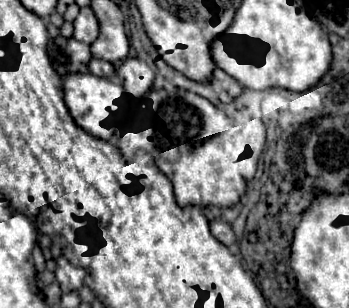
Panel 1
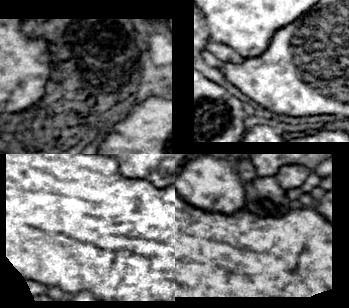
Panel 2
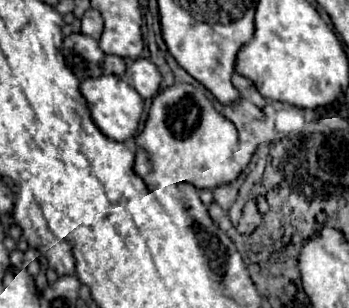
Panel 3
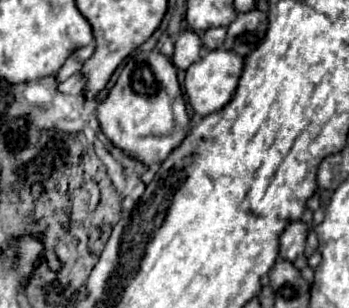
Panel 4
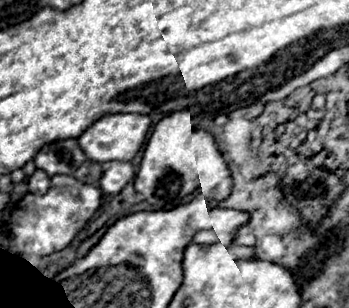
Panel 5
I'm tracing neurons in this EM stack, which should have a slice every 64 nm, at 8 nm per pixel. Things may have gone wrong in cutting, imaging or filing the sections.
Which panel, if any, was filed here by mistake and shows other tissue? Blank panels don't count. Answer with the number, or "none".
none

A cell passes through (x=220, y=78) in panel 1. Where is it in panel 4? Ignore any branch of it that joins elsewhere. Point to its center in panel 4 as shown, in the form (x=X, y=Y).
(x=73, y=64)

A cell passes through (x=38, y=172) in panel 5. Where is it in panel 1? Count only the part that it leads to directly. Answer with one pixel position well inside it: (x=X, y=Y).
(x=86, y=27)

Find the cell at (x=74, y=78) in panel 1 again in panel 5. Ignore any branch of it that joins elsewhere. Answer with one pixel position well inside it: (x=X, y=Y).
(x=117, y=137)

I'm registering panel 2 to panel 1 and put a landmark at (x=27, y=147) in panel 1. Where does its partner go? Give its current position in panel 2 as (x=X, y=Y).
(x=196, y=268)

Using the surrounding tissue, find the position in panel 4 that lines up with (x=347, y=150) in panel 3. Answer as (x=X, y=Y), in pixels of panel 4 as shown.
(x=5, y=130)

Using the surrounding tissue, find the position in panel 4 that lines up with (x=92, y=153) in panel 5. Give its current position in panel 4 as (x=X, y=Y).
(x=220, y=56)

